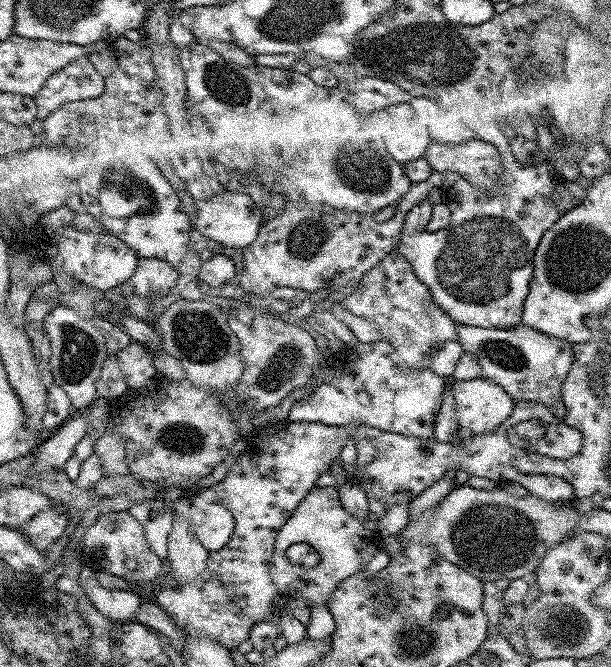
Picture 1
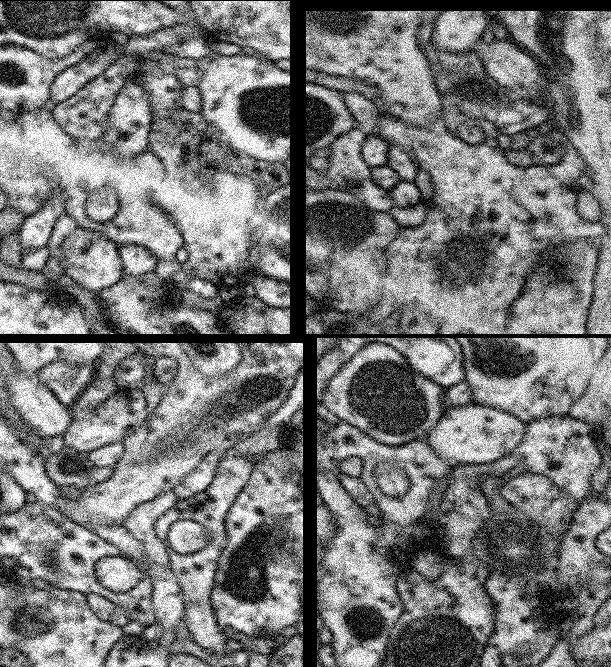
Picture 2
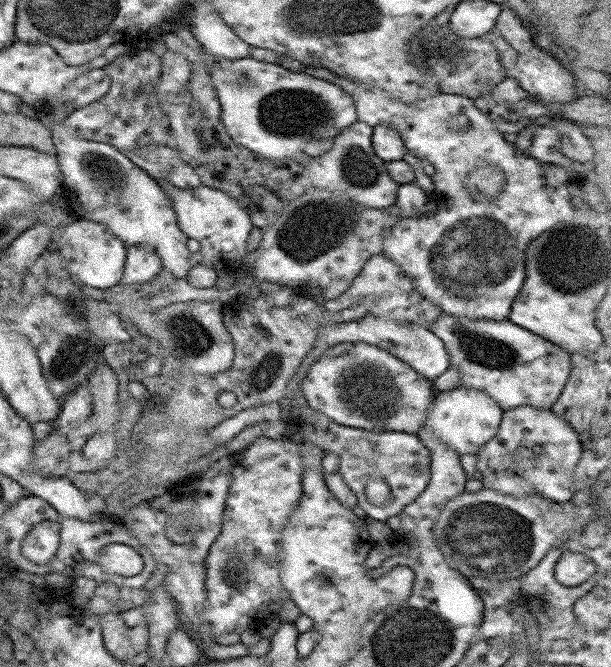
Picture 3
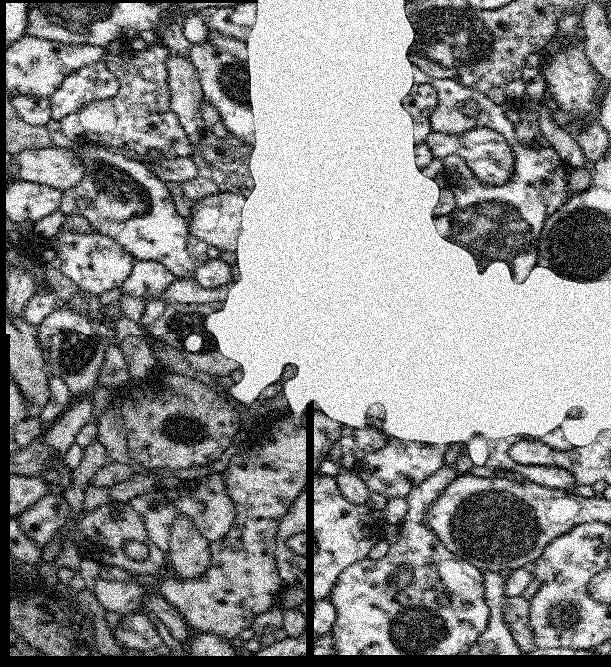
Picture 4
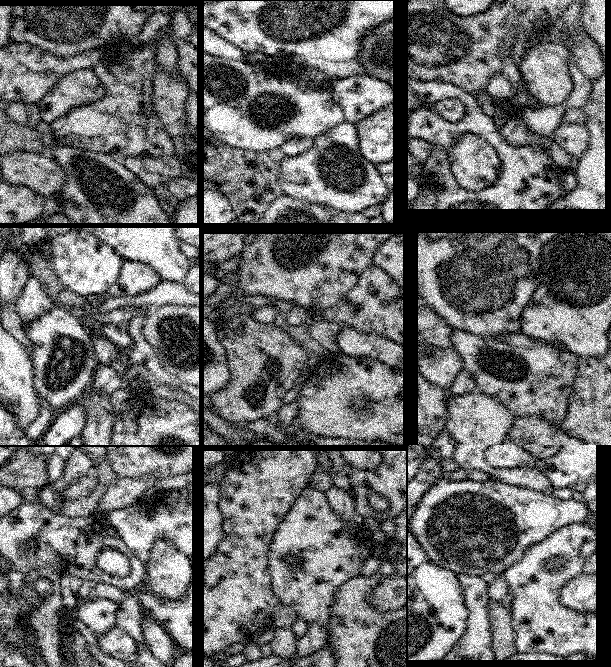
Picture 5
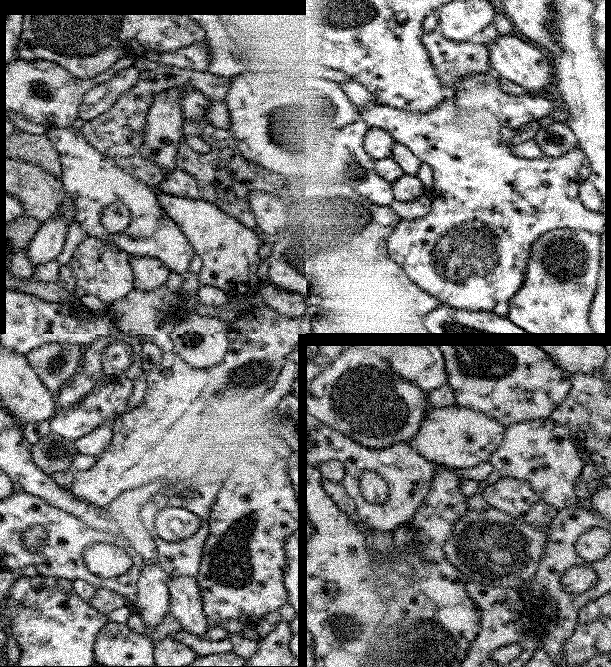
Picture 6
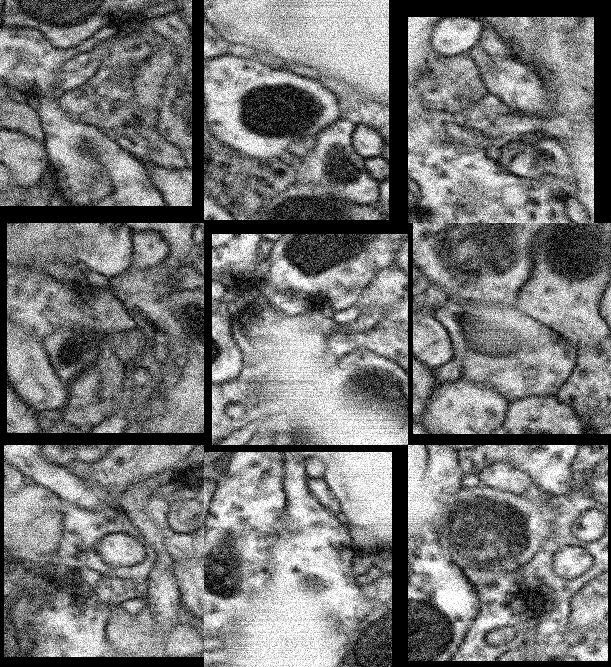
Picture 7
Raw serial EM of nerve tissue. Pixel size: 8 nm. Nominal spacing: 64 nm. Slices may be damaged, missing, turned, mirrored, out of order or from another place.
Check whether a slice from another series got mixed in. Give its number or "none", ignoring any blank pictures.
none

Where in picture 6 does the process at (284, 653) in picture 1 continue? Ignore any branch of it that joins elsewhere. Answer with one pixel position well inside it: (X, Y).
(55, 629)

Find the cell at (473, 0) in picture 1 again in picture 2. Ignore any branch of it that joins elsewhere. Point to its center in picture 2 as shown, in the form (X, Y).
(459, 26)

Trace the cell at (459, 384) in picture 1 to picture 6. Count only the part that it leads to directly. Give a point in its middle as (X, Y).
(457, 437)

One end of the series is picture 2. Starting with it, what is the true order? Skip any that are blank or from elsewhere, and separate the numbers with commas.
2, 6, 7, 3, 5, 4, 1

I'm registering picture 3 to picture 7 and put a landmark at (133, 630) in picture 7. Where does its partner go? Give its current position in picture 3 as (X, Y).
(130, 641)

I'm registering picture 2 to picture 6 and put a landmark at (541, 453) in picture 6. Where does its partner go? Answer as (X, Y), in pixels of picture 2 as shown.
(560, 449)

